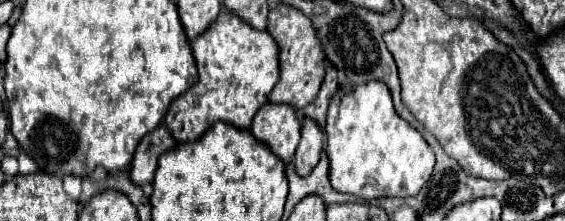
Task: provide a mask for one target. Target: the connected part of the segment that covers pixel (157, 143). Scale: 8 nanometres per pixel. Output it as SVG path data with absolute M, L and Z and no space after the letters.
M159 126L159 128L155 128L155 132L147 134L135 150L135 156L133 156L133 162L129 168L131 182L137 186L153 182L153 174L155 174L159 156L163 152L171 150L175 144L177 142L173 140L173 136L169 134L169 130L165 126Z

